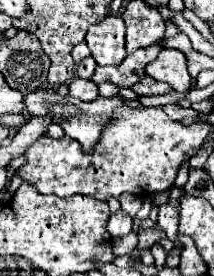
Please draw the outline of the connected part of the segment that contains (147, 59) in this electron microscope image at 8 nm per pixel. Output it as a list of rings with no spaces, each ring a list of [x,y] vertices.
[[[161,41],[146,48],[136,49],[135,52],[130,53],[124,57],[124,61],[120,65],[112,65],[112,67],[96,67],[92,81],[94,83],[104,83],[110,81],[118,87],[132,87],[140,81],[140,77],[144,77],[144,69],[146,65],[154,61],[162,50]]]

